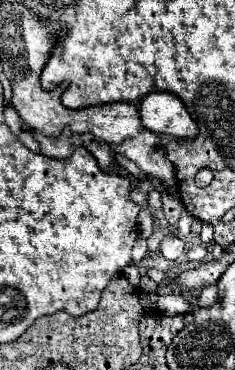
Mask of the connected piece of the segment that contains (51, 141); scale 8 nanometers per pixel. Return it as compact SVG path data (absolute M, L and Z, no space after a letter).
M34 133L36 141L42 147L42 153L54 159L66 159L72 155L74 145L70 143L70 135L62 135L62 137L46 137L42 133Z

